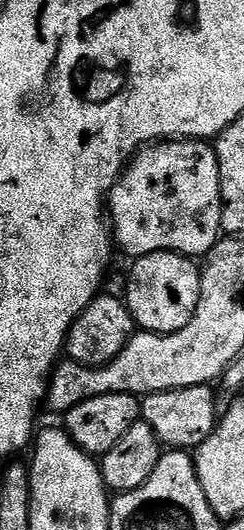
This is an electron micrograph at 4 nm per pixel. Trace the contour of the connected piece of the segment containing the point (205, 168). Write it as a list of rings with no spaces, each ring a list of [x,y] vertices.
[[[183,138],[150,144],[137,151],[107,199],[116,249],[136,260],[166,250],[168,254],[204,256],[222,237],[221,181],[216,149],[208,141]]]

